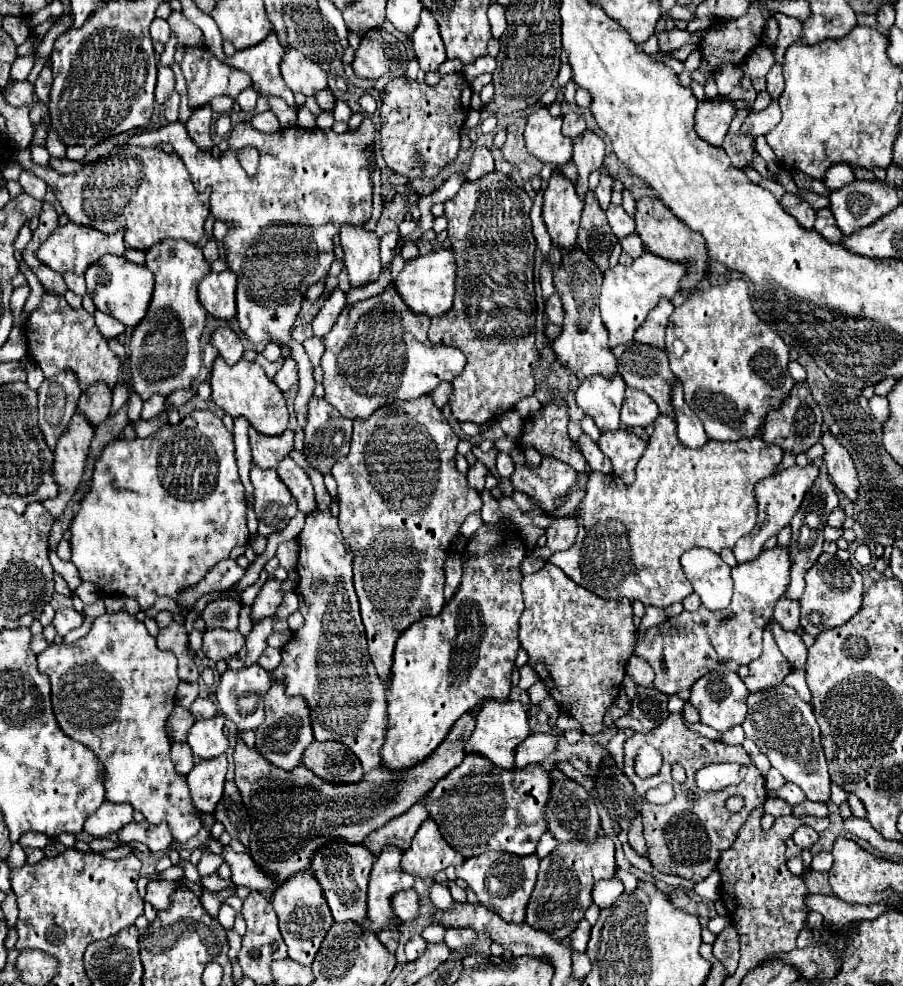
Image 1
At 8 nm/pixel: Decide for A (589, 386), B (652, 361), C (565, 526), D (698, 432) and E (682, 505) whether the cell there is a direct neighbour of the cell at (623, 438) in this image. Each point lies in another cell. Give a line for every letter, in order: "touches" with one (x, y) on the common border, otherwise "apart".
A: touches (610, 430)
B: apart
C: apart
D: apart
E: touches (635, 468)

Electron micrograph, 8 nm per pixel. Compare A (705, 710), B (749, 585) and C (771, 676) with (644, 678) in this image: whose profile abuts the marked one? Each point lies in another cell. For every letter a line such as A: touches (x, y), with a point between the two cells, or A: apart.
A: apart
B: touches (649, 665)
C: apart

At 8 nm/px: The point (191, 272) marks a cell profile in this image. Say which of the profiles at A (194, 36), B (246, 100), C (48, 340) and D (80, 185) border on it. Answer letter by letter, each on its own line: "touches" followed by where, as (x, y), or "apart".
A: apart
B: apart
C: touches (130, 378)
D: touches (172, 239)

